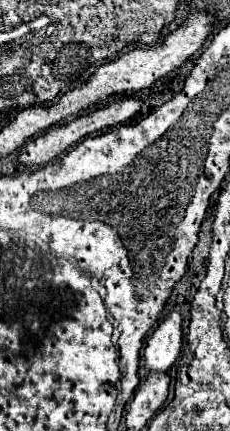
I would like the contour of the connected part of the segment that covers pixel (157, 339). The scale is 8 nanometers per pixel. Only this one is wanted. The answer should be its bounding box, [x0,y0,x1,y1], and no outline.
[146,305,182,371]

